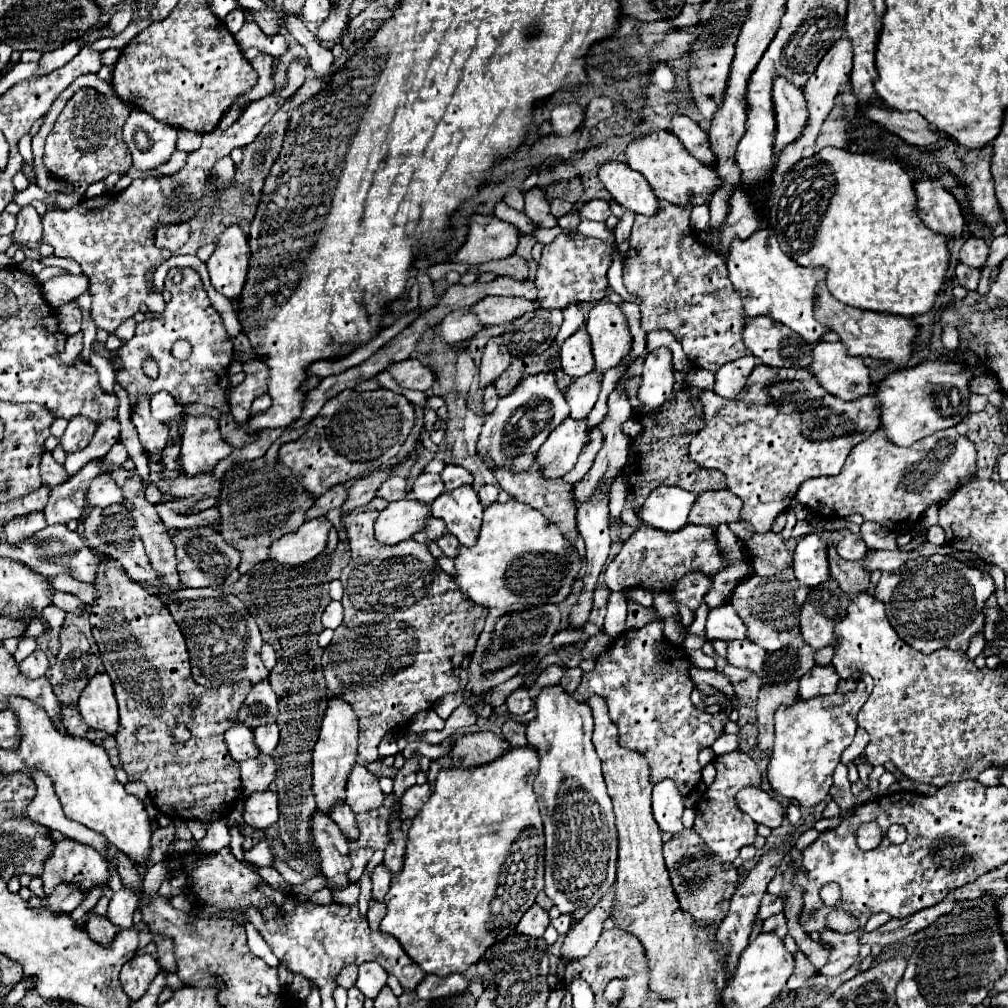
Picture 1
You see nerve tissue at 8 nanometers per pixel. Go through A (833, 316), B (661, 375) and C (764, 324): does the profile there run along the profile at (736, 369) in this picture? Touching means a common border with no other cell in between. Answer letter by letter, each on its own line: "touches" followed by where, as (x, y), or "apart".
A: apart
B: apart
C: touches (753, 355)

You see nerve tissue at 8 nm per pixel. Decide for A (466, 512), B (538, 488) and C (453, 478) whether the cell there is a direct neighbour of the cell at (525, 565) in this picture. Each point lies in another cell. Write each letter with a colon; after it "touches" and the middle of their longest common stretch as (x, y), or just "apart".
A: touches (478, 533)
B: touches (545, 517)
C: apart

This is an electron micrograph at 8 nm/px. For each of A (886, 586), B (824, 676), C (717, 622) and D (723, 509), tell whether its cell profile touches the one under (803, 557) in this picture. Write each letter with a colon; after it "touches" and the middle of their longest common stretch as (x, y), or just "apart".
A: apart
B: apart
C: apart
D: apart

